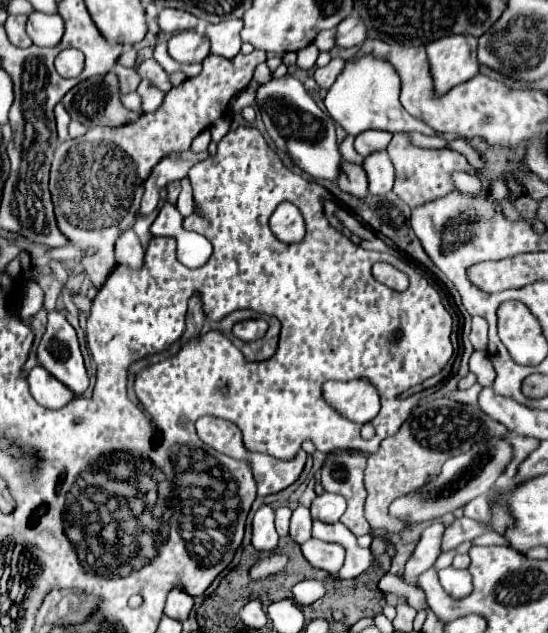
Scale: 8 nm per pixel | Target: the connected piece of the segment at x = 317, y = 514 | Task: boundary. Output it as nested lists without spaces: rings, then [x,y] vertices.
[[[323,492],[319,496],[315,496],[315,500],[311,502],[311,516],[313,520],[321,520],[321,522],[339,522],[339,518],[345,512],[345,498],[339,494],[331,494],[331,492]]]

